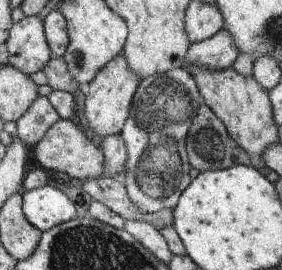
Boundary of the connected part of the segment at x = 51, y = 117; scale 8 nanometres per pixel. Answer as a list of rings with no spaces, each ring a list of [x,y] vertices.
[[[39,97],[29,111],[16,121],[17,136],[28,147],[36,146],[61,117],[48,97]]]

